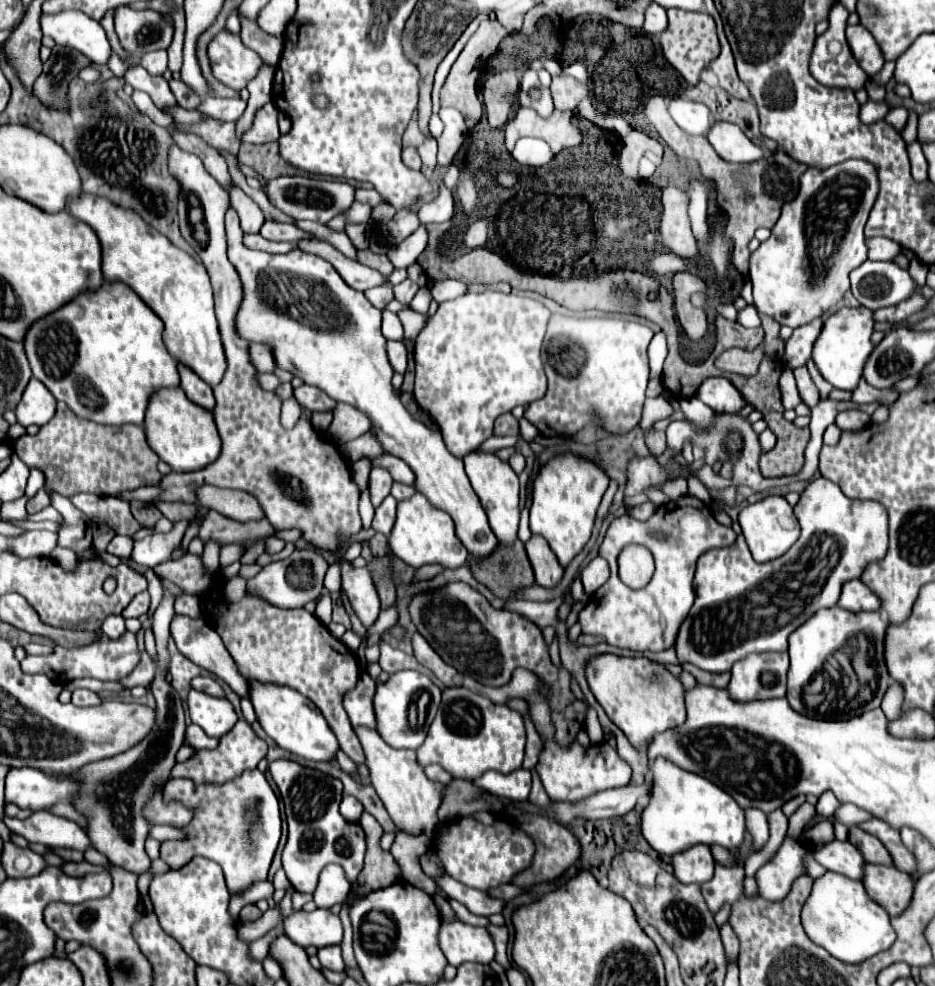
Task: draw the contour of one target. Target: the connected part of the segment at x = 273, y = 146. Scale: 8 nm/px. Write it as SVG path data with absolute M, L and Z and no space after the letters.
M268 142L268 144L260 144L260 146L242 144L240 152L238 152L238 160L242 164L252 166L258 174L262 174L268 180L280 176L304 174L286 160L282 160L282 156L278 152L278 142Z

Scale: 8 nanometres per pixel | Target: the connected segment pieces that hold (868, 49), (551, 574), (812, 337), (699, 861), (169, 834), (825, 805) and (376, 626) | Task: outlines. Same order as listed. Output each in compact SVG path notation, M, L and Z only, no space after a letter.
M856 24L856 26L846 28L846 38L862 70L866 70L868 76L876 76L884 66L884 56L874 36L862 24Z
M532 536L526 544L526 552L528 552L528 558L534 566L536 584L540 584L544 588L558 586L564 576L564 568L558 566L556 556L548 548L548 544L540 536Z
M816 318L806 326L800 326L794 330L794 334L790 336L790 340L786 342L786 352L784 352L784 364L788 368L798 368L798 366L806 366L810 356L812 356L812 346L816 342L816 338L820 336L824 320Z
M692 846L692 850L672 856L672 866L674 876L688 884L704 884L714 874L714 858L708 846Z
M166 825L153 826L148 835L160 842L186 839L186 835L182 831Z
M824 792L816 804L816 812L822 816L832 816L840 808L840 802L832 792Z
M394 606L388 607L388 610L381 610L380 616L378 616L378 620L370 626L370 628L366 628L366 634L368 636L372 636L372 634L382 634L388 626L392 626L396 622L396 608Z

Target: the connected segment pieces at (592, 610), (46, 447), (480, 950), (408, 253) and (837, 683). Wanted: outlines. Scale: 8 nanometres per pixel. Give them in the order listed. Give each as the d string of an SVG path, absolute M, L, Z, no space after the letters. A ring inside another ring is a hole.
M680 496L670 500L664 506L658 506L654 516L648 522L638 522L630 516L614 518L604 542L600 546L600 554L610 564L610 578L604 586L600 586L588 600L588 604L578 614L578 624L582 626L584 634L602 636L608 644L618 648L630 650L650 650L660 652L674 646L680 622L686 618L688 610L694 604L694 590L692 578L696 570L696 560L710 548L730 546L736 540L732 528L726 528L716 522L714 512L696 496ZM662 530L666 532L668 540L660 542L652 538L652 532ZM628 544L642 544L646 546L656 562L656 570L648 586L640 590L628 588L618 576L618 554Z
M58 402L54 418L36 436L20 436L14 442L14 452L26 466L40 468L46 476L46 486L66 498L78 492L114 496L122 490L150 486L160 480L156 470L160 458L148 446L144 426L96 426L96 422L76 418L64 402Z
M460 920L440 928L440 948L452 966L464 962L490 964L494 960L494 940L488 930L466 926Z
M420 224L412 234L410 240L404 244L396 244L390 248L390 262L396 268L408 268L418 260L418 256L424 252L428 244L428 230L424 224Z
M834 606L834 608L832 608L832 610L820 610L820 614L816 614L816 616L812 616L812 618L810 618L810 620L808 620L808 622L804 622L804 626L800 626L800 630L794 630L794 632L792 632L792 634L790 634L790 638L788 638L788 644L790 644L790 648L788 648L788 654L790 654L790 670L788 670L788 696L786 696L786 698L788 698L788 702L790 702L790 706L792 706L792 710L796 710L796 712L798 712L798 714L804 714L804 716L810 716L810 718L818 718L818 720L848 720L848 718L850 718L850 716L856 716L856 714L862 714L862 712L866 712L866 710L874 710L874 708L878 708L878 706L880 706L880 702L882 702L882 698L884 698L884 692L886 692L886 688L888 688L888 684L890 684L890 678L888 678L888 672L886 672L886 666L884 666L884 660L882 660L882 644L884 644L884 626L888 626L888 620L882 620L882 618L880 618L880 612L856 612L856 614L854 614L854 612L848 612L848 610L844 610L844 608L838 608L838 606ZM844 658L846 658L846 660L850 660L850 668L854 668L854 666L864 666L864 670L866 670L866 672L864 672L864 674L862 674L862 672L856 672L856 670L854 670L854 682L850 682L850 678L848 678L848 676L846 676L846 674L844 674L844 668L846 668L846 660L844 660Z

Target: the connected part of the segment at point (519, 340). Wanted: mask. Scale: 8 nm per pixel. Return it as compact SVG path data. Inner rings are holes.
M494 290L466 292L460 298L446 300L436 314L428 318L416 338L416 384L414 398L440 426L448 450L464 458L494 434L494 420L514 406L526 406L546 394L546 374L540 360L540 348L546 334L550 310L532 298L502 294Z

